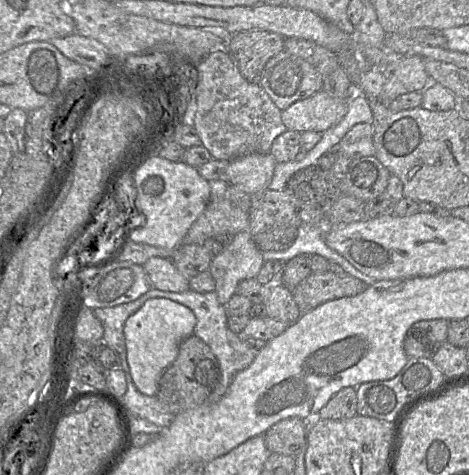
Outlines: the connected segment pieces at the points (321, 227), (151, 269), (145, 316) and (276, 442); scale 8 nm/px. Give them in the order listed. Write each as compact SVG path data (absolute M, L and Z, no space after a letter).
M325 222L314 224L301 223L293 245L281 252L262 252L264 262L279 261L287 263L297 255L319 255L328 261L340 265L347 274L363 281L368 286L372 284L374 282L373 279L359 271L347 259L327 245L326 234L328 226Z
M151 257L143 267L152 287L165 292L182 293L190 289L185 278L167 258Z
M167 298L147 300L124 324L124 338L130 374L137 389L155 396L163 372L177 358L181 342L193 335L196 317L188 307Z
M291 417L272 425L263 436L270 453L295 457L306 446L307 432L308 421Z

